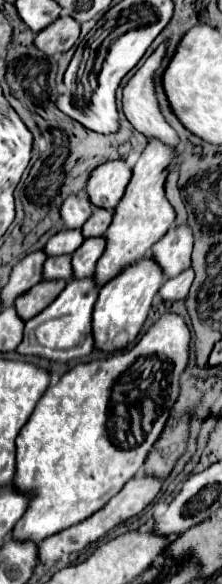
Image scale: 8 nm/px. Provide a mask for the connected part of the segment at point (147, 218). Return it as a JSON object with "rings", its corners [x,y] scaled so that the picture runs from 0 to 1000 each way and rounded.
{"rings":[[[698,236],[671,240],[662,253],[590,288],[590,312],[572,315],[572,325],[554,339],[536,342],[536,353],[509,360],[509,377],[500,387],[473,397],[473,428],[464,438],[437,449],[428,462],[428,486],[455,493],[491,479],[509,479],[545,462],[590,455],[599,449],[653,442],[680,432],[680,421],[779,387],[788,380],[788,360],[743,339],[743,301],[752,301],[752,284],[779,277],[770,274],[770,253],[734,250]]]}

